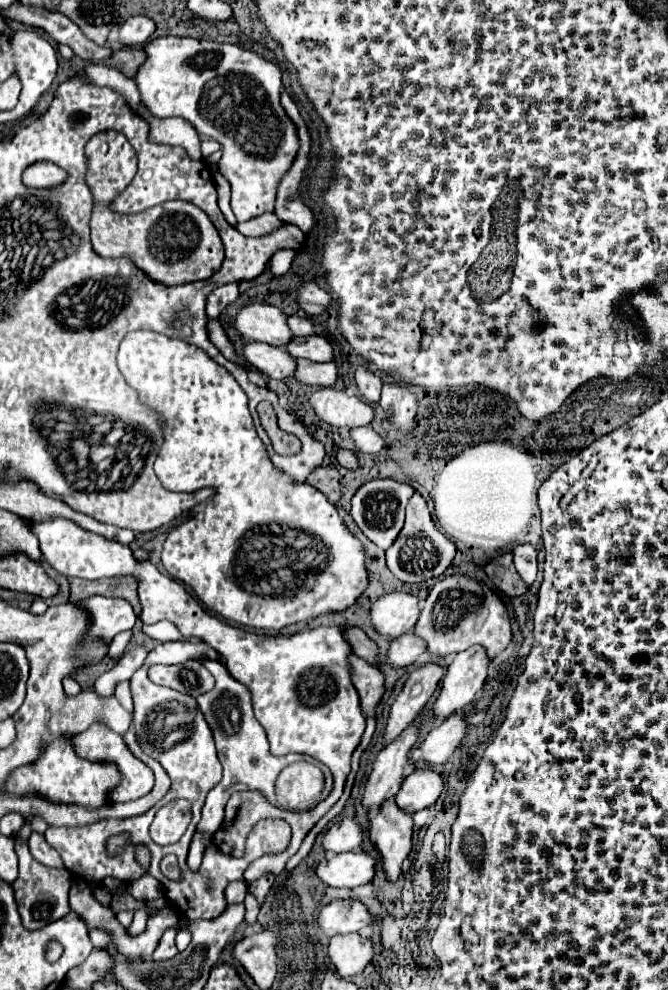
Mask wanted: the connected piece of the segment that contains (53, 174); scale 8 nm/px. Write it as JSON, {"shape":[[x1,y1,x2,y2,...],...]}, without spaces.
{"shape":[[37,162,29,170,25,170,25,176,23,176,25,184,33,188,53,188,61,184,63,178,65,178,65,172,55,168,55,164,51,162]]}

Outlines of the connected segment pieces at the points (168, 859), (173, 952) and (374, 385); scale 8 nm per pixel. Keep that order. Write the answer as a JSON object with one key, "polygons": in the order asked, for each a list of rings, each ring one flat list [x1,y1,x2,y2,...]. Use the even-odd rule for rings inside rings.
{"polygons":[[[169,854,169,856,165,856,161,860,160,868,162,873,171,880,180,880,181,878,181,870,179,866,177,866,177,858,173,856,173,854]],[[173,926,173,928,165,930,159,946,157,946,155,952,153,952,153,960,169,960,169,958,175,958,175,956,179,954,179,950,177,950,177,946,175,946,175,940,173,940,177,930,179,930,179,926]],[[361,366,357,368,355,372,355,382,357,382,357,388,359,388,359,394,361,398,367,402,367,404,377,404,379,402,379,396,381,396,381,378,373,372,367,370,367,366]]]}

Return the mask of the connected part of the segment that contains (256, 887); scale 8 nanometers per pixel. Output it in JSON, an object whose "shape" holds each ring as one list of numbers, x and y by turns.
{"shape":[[265,874,265,876,261,876,259,880,253,880,253,882,247,882,247,892,251,894,251,896,255,896,257,898,257,902,263,902,263,898,265,898,265,894,269,892,269,888,273,886,273,882,275,882,275,876,273,874]]}

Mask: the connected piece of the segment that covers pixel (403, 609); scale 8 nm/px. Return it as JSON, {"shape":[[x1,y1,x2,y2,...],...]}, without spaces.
{"shape":[[391,592,377,598,371,606,371,624,377,634,395,640,403,634,411,634,419,620,419,598,405,592]]}

